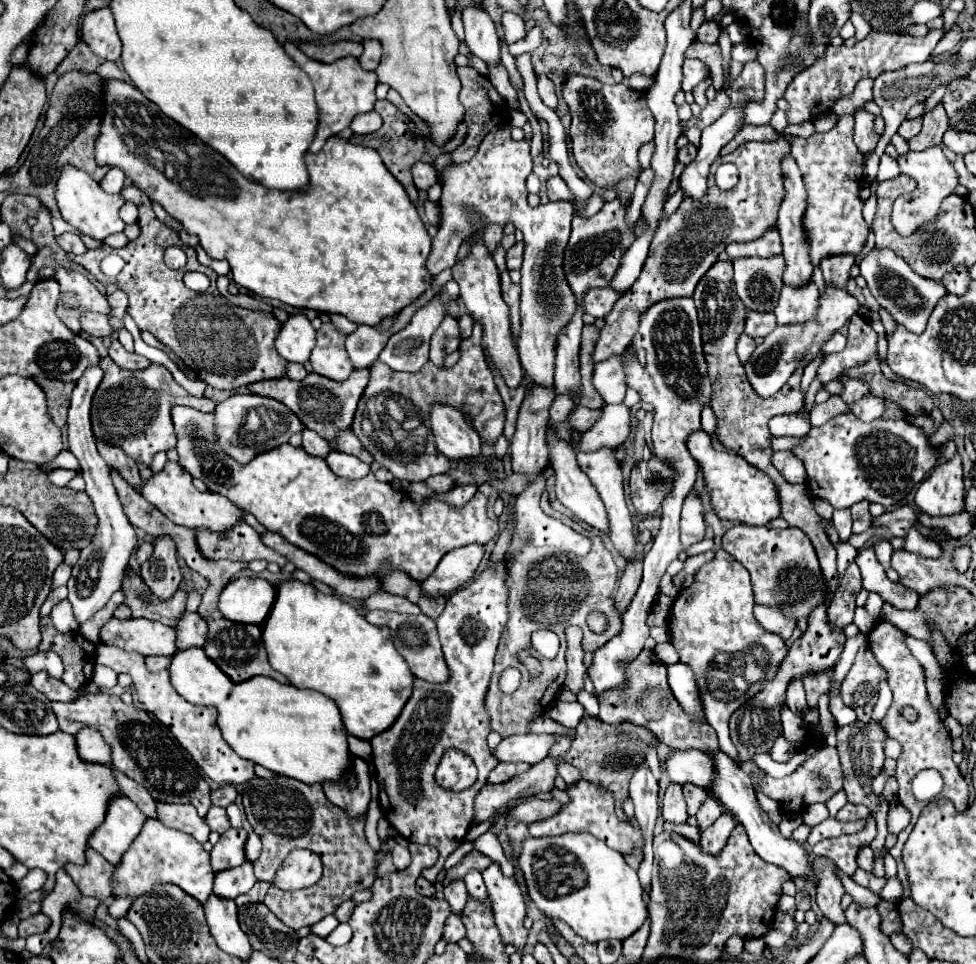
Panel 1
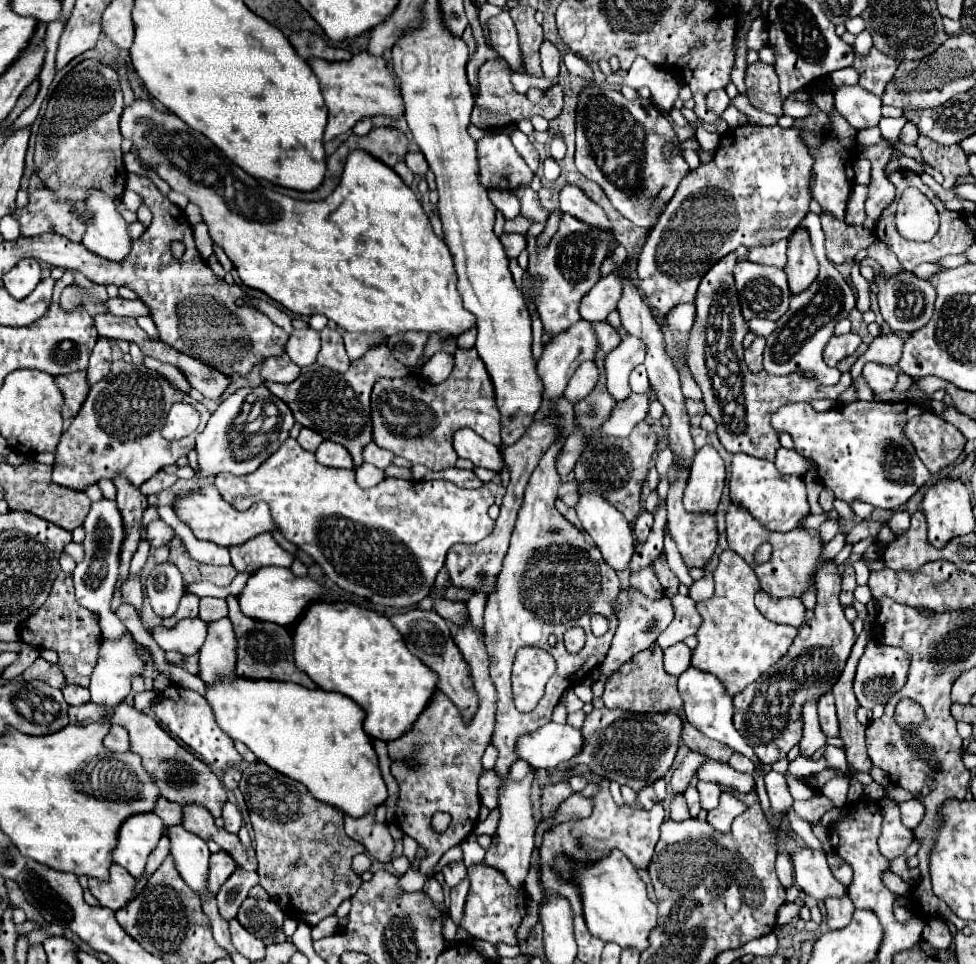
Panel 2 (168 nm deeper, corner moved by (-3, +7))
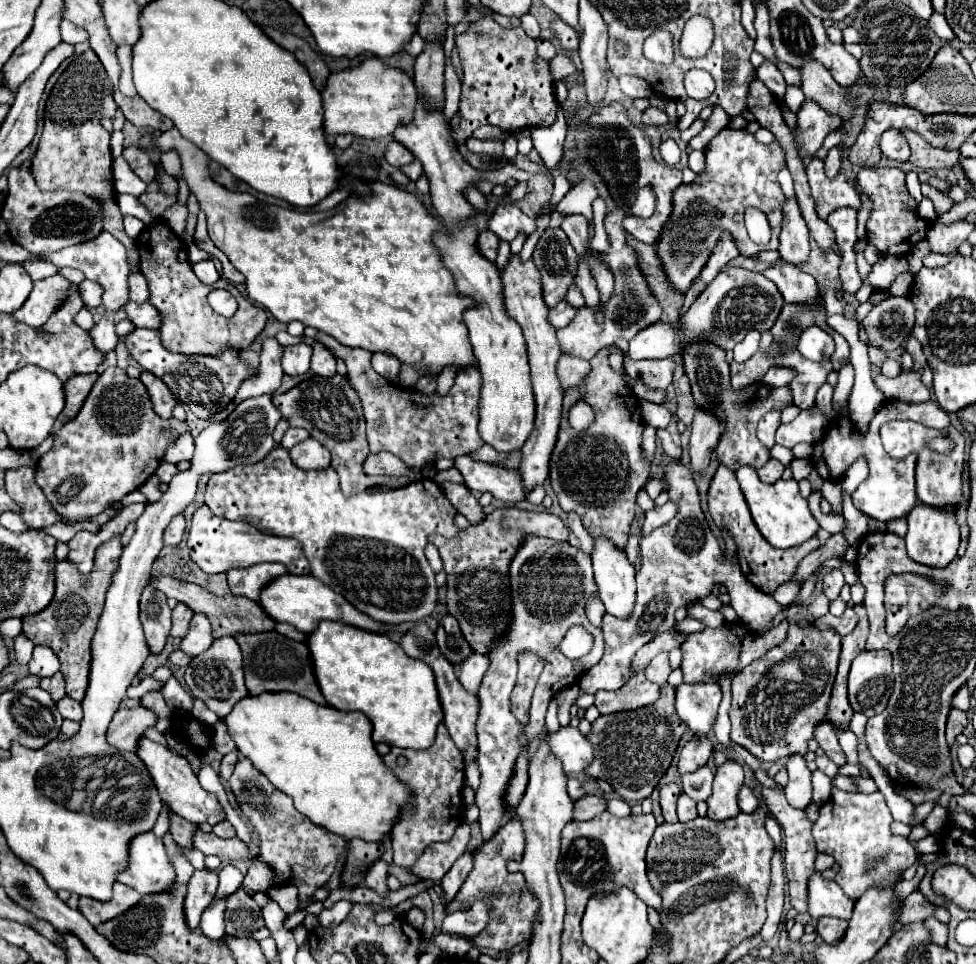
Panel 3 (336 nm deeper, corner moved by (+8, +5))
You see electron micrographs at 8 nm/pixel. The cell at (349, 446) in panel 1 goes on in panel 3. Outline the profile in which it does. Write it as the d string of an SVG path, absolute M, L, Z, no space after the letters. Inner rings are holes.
M372 452L364 460L364 472L366 474L388 474L388 476L414 476L408 466L398 458L388 452Z

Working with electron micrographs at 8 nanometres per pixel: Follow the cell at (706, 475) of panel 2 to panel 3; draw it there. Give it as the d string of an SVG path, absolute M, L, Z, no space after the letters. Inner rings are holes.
M696 410L694 422L692 422L692 436L688 444L688 456L690 456L690 468L696 474L702 474L710 464L710 454L716 448L720 434L722 434L722 420L704 412Z

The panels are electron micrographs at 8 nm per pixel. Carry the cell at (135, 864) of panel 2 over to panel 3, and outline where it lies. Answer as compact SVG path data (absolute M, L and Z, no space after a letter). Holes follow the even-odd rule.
M144 832L134 836L128 848L128 868L120 872L118 882L140 894L154 894L170 888L174 870L162 840L158 840L152 832Z

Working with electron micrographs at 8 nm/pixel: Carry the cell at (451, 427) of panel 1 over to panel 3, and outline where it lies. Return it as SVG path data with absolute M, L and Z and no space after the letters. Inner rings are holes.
M456 456L454 466L462 472L464 484L470 490L492 492L504 502L520 502L524 498L524 486L518 470L508 470L490 462L472 460L472 456Z

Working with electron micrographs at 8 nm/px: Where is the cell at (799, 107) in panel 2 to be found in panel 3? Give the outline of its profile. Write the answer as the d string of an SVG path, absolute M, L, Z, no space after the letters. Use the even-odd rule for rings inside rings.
M788 86L788 88L786 88L784 102L788 104L788 108L790 108L792 112L798 112L798 110L800 110L800 106L802 106L804 98L806 98L806 96L804 96L802 88L798 88L798 86Z

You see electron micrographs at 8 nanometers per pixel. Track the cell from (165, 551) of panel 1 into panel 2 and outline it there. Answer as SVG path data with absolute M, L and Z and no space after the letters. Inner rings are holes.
M163 562L149 572L145 590L147 590L153 612L159 618L169 618L177 612L185 584L177 566L173 566L171 562Z

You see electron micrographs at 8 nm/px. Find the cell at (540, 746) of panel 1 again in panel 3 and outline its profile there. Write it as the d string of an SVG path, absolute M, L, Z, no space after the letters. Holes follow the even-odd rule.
M566 726L546 736L552 756L562 762L566 774L582 772L592 762L592 744L580 734L578 728Z

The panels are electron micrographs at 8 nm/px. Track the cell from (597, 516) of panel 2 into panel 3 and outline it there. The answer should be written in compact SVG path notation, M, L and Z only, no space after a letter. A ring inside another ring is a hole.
M606 536L592 538L592 566L606 612L618 618L630 616L636 600L636 570L624 550L616 548Z

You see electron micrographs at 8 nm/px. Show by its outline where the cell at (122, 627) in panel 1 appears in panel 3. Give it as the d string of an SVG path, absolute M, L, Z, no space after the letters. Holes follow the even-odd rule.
M194 614L190 628L188 628L188 634L182 638L180 650L194 658L194 656L202 654L212 644L212 640L214 638L212 638L212 628L210 628L208 618L202 614Z

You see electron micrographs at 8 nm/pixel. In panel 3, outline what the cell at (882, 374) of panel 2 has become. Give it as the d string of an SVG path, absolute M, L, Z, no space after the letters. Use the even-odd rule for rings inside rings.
M914 372L900 374L896 378L888 378L884 374L874 378L876 386L886 394L886 398L902 400L902 402L924 402L930 400L930 390L920 382L920 376Z

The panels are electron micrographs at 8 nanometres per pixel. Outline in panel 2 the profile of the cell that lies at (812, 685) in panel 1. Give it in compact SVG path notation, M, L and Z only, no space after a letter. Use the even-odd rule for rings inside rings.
M833 694L823 696L819 702L819 722L821 722L821 730L825 732L825 736L839 736L839 724L837 724L837 714L835 714L835 700Z

